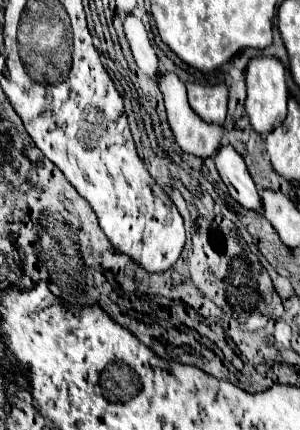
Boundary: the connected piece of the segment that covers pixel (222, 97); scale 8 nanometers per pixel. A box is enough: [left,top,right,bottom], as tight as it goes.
[186,83,228,125]

